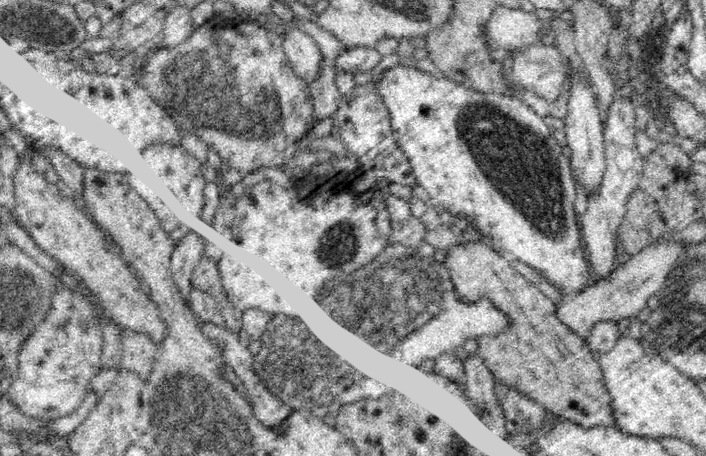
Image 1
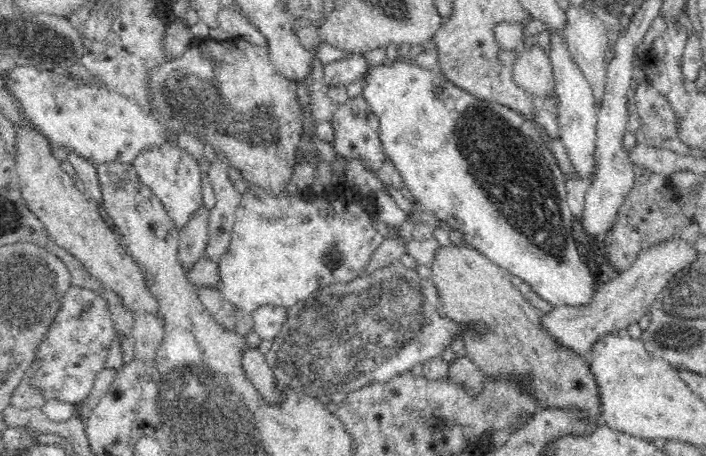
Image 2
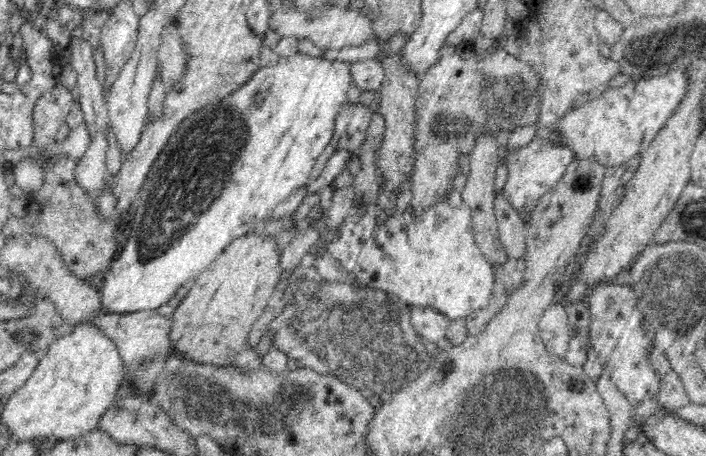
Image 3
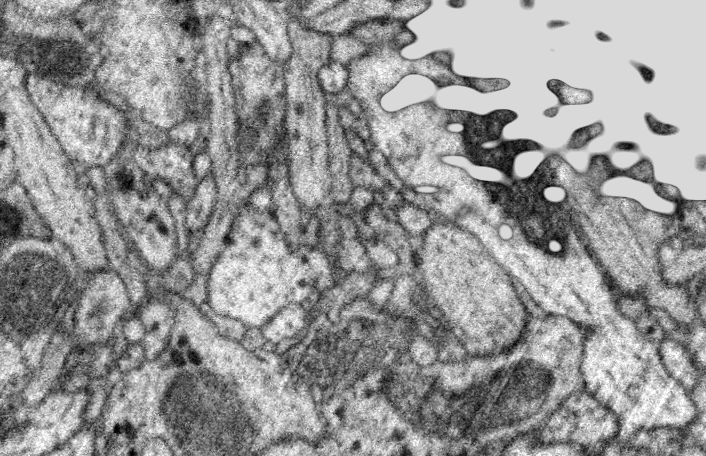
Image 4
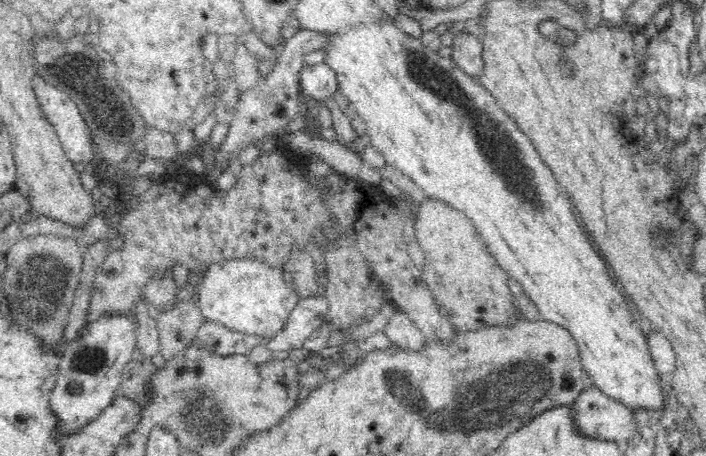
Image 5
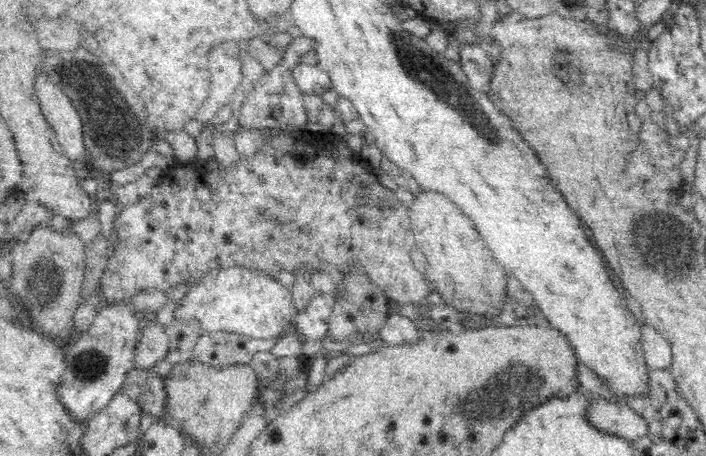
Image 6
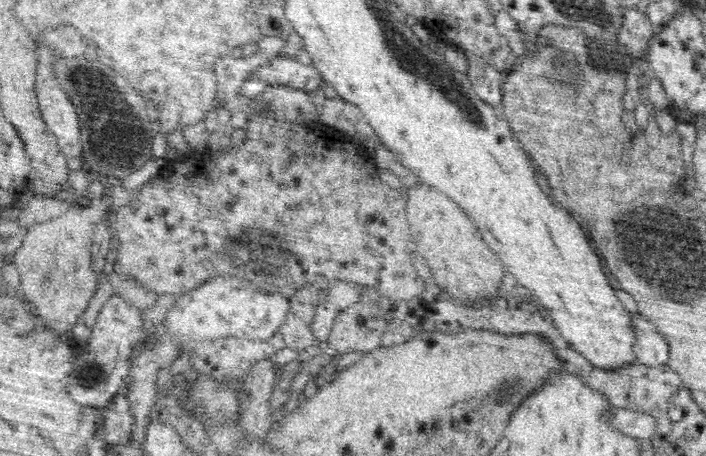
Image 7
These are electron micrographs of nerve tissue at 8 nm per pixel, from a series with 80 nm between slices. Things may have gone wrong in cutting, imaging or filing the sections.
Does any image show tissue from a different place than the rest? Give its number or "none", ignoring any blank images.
none

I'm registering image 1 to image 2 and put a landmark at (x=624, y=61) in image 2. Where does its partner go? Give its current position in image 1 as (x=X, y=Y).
(x=629, y=54)

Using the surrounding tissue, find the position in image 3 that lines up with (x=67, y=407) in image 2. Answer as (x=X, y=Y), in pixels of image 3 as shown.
(x=638, y=407)

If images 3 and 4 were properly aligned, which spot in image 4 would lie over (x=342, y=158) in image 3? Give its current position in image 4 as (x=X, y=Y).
(x=363, y=158)

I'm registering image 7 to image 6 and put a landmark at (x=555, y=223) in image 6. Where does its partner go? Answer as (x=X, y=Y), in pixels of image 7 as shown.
(x=555, y=223)

